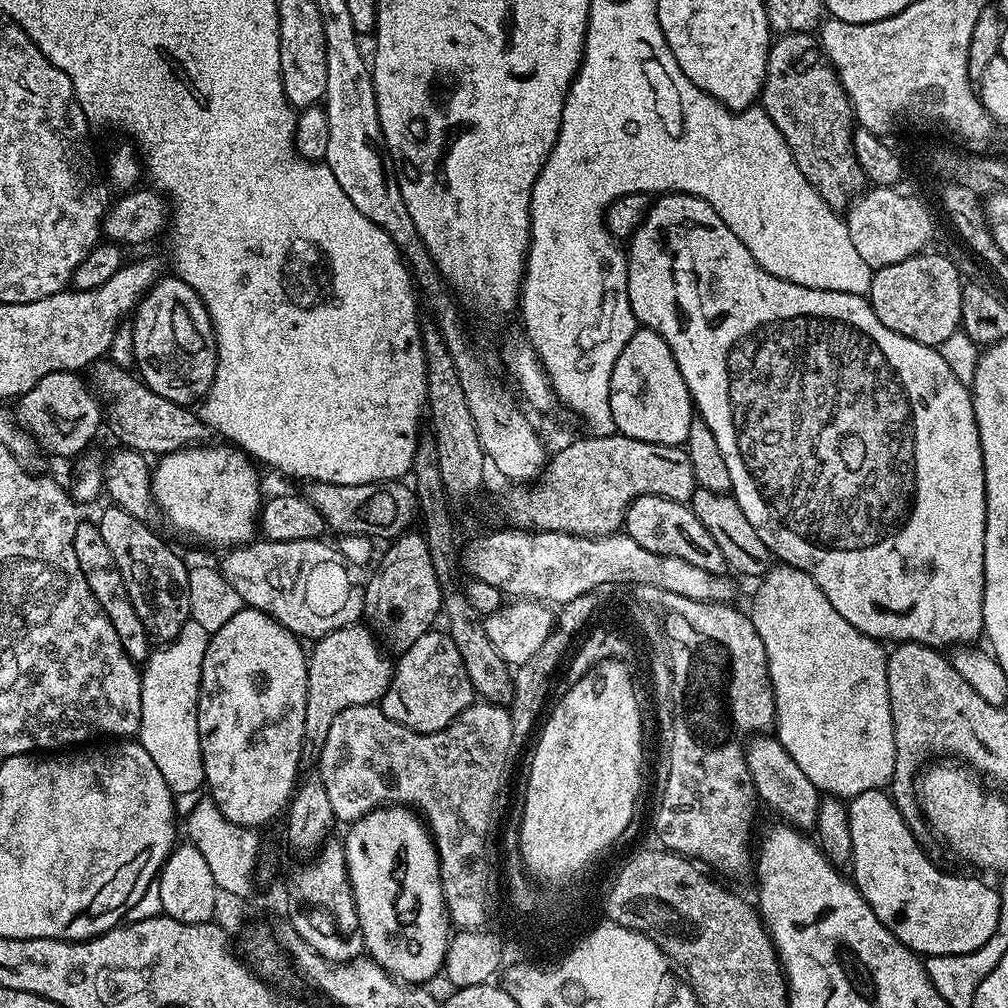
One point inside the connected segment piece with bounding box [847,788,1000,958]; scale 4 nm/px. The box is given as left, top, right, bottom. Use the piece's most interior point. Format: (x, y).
(935, 913)

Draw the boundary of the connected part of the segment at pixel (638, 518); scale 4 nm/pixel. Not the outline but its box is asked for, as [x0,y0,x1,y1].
[625,495,727,575]

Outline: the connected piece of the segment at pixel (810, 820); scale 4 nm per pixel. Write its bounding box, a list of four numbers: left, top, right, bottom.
[744,734,822,830]

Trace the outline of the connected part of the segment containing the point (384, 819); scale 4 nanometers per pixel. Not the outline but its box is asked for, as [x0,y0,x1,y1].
[342,806,450,986]

